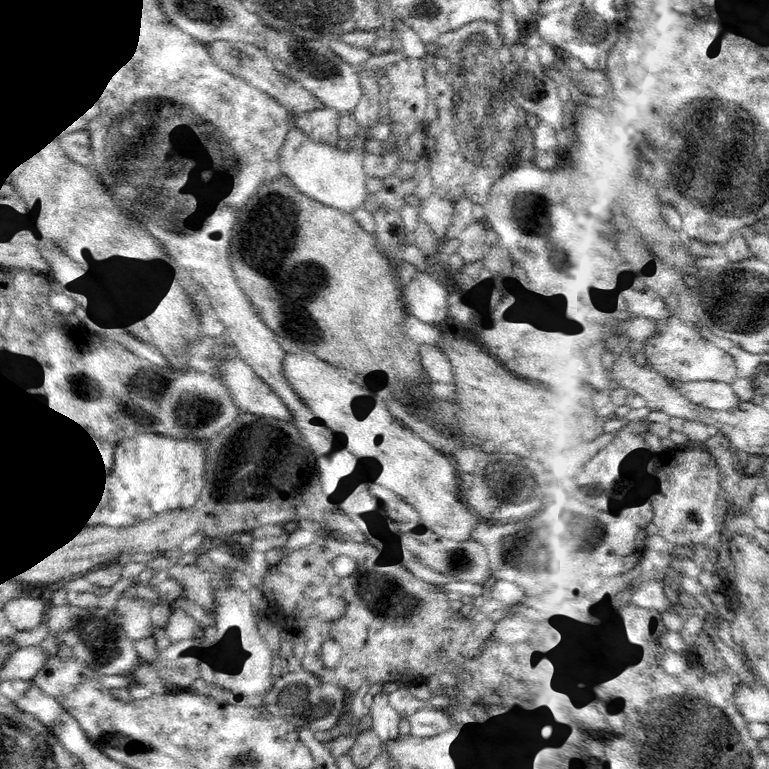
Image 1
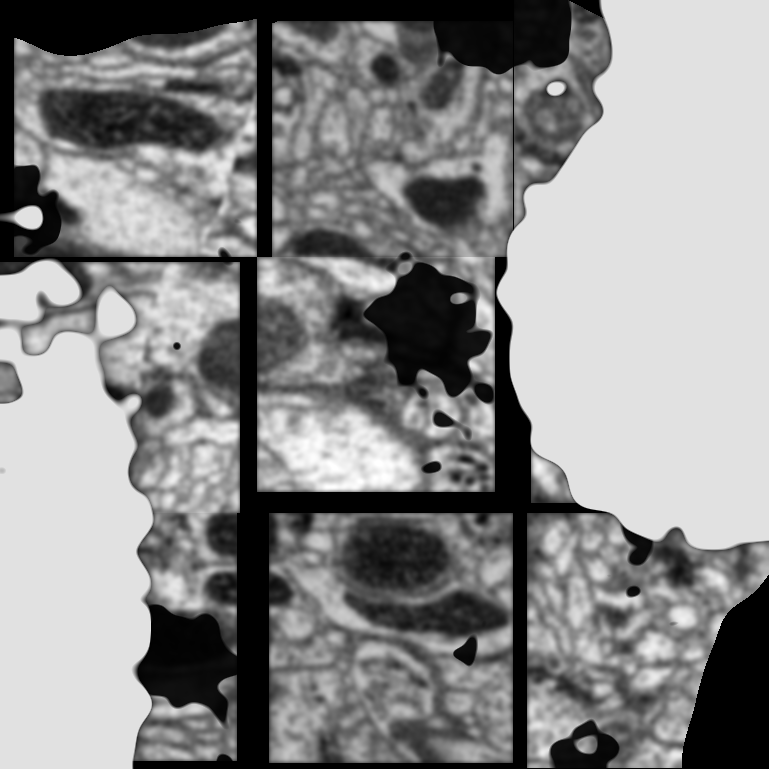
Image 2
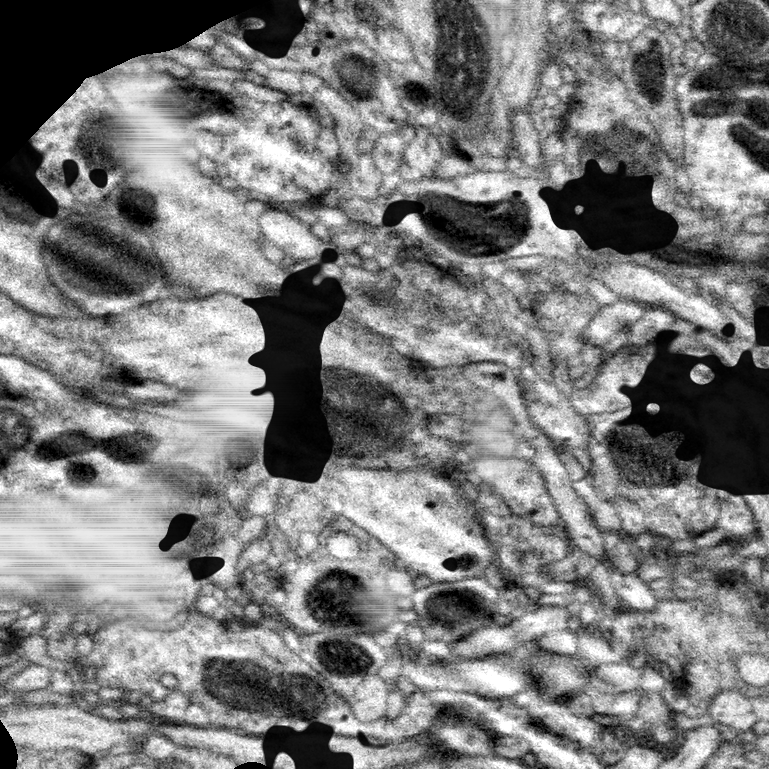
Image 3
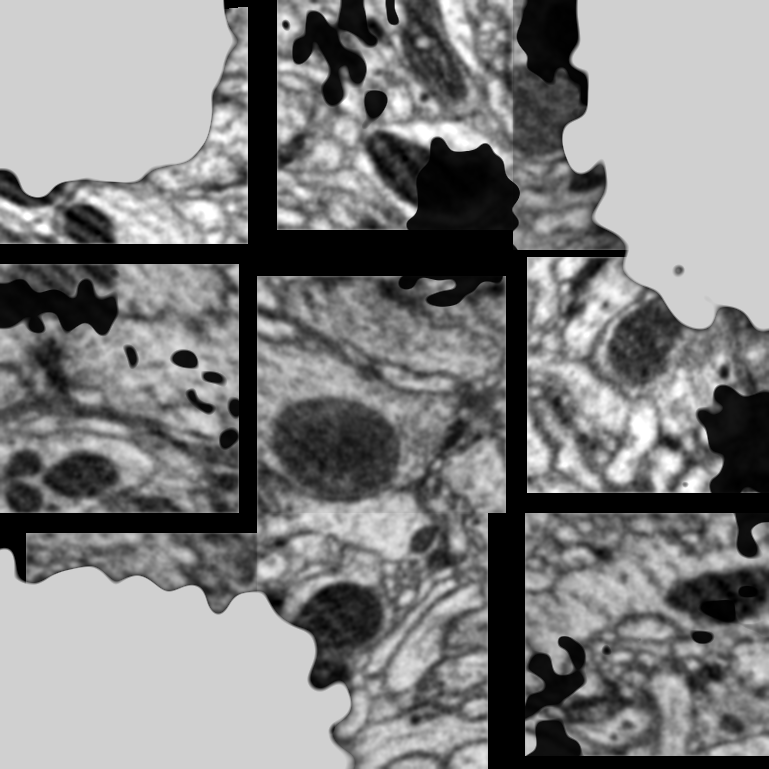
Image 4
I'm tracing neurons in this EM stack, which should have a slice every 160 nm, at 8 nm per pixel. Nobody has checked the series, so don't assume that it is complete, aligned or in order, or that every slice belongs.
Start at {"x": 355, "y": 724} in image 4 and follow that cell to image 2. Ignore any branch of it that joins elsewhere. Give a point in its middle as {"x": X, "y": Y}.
{"x": 297, "y": 624}

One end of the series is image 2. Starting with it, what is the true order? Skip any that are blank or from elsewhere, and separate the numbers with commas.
2, 3, 4, 1

